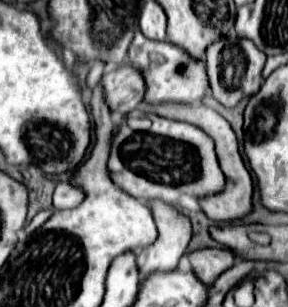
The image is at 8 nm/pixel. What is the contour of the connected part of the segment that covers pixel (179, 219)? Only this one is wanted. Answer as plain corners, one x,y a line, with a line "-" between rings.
160,200
150,202
154,212
154,220
158,226
158,240
144,248
136,256
136,264
140,270
140,280
144,282
152,272
170,272
178,266
178,260
184,256
186,246
190,242
190,220
174,210
170,204
162,204

